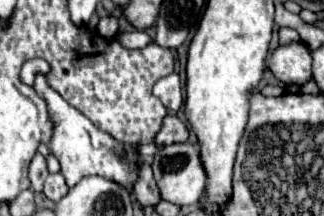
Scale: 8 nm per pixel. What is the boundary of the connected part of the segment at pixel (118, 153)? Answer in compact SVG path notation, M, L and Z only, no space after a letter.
M36 76L34 88L46 100L50 116L56 122L54 132L52 132L52 140L50 140L50 150L62 166L62 174L66 178L66 184L78 184L86 176L102 176L106 180L114 180L116 184L126 184L126 188L130 188L130 192L132 192L134 184L138 182L140 166L142 166L138 148L132 144L124 144L124 142L120 144L110 134L98 130L84 114L80 114L76 108L66 104L60 98L60 94L54 92L46 84L44 76Z

